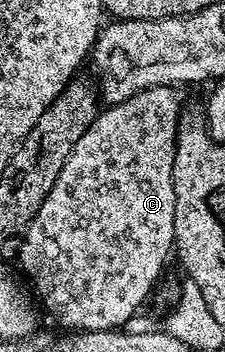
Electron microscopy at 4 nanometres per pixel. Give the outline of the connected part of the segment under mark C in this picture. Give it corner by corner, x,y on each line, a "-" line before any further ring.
152,87
128,97
123,103
116,103
99,110
92,125
76,141
68,161
64,161
64,169
60,169
60,177
56,177
56,185
52,185
52,193
44,197
44,205
32,217
26,234
22,236
16,252
17,262
22,262
21,270
25,278
32,284
32,291
40,300
41,306
46,307
64,323
68,329
79,332
122,329
138,311
138,306
145,301
154,285
166,258
171,258
174,251
174,222
176,221
176,189
174,188
174,154
178,144
178,124
184,108
178,100
177,90
168,87

